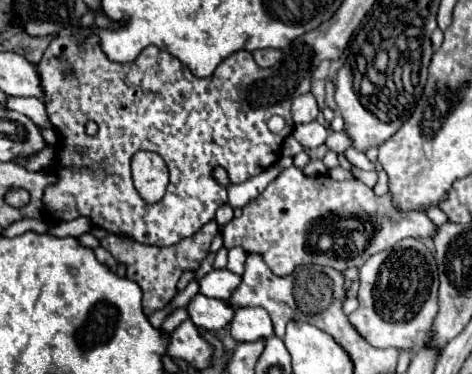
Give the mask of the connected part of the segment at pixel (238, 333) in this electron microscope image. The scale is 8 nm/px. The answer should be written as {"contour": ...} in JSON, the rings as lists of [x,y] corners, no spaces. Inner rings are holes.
{"contour":[[[240,307],[230,323],[230,333],[236,341],[256,341],[272,337],[274,329],[264,307]]]}

